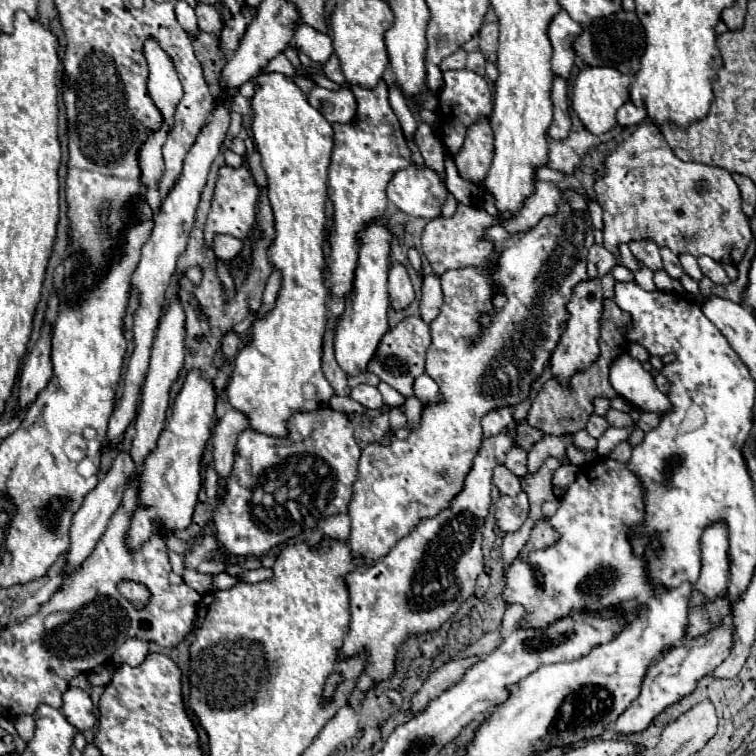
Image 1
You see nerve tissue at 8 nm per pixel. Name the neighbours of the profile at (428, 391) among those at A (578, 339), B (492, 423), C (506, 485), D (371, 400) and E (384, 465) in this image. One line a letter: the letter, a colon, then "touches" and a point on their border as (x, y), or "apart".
A: apart
B: apart
C: apart
D: apart
E: touches (438, 389)

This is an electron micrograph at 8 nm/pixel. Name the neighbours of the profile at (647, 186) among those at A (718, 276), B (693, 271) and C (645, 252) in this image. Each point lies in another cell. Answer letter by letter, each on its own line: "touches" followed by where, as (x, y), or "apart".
A: touches (710, 258)
B: touches (688, 254)
C: touches (645, 240)

